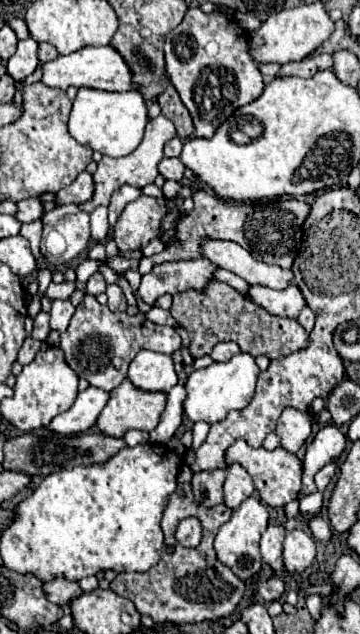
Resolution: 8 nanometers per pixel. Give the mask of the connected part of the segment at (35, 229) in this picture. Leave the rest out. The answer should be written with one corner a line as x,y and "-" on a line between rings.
38,220
38,222
24,224
22,230
20,230
20,234
30,242
32,254
34,254
36,258
42,258
42,256
40,256
40,250
38,250
38,246
40,246
40,234
42,234
42,222

